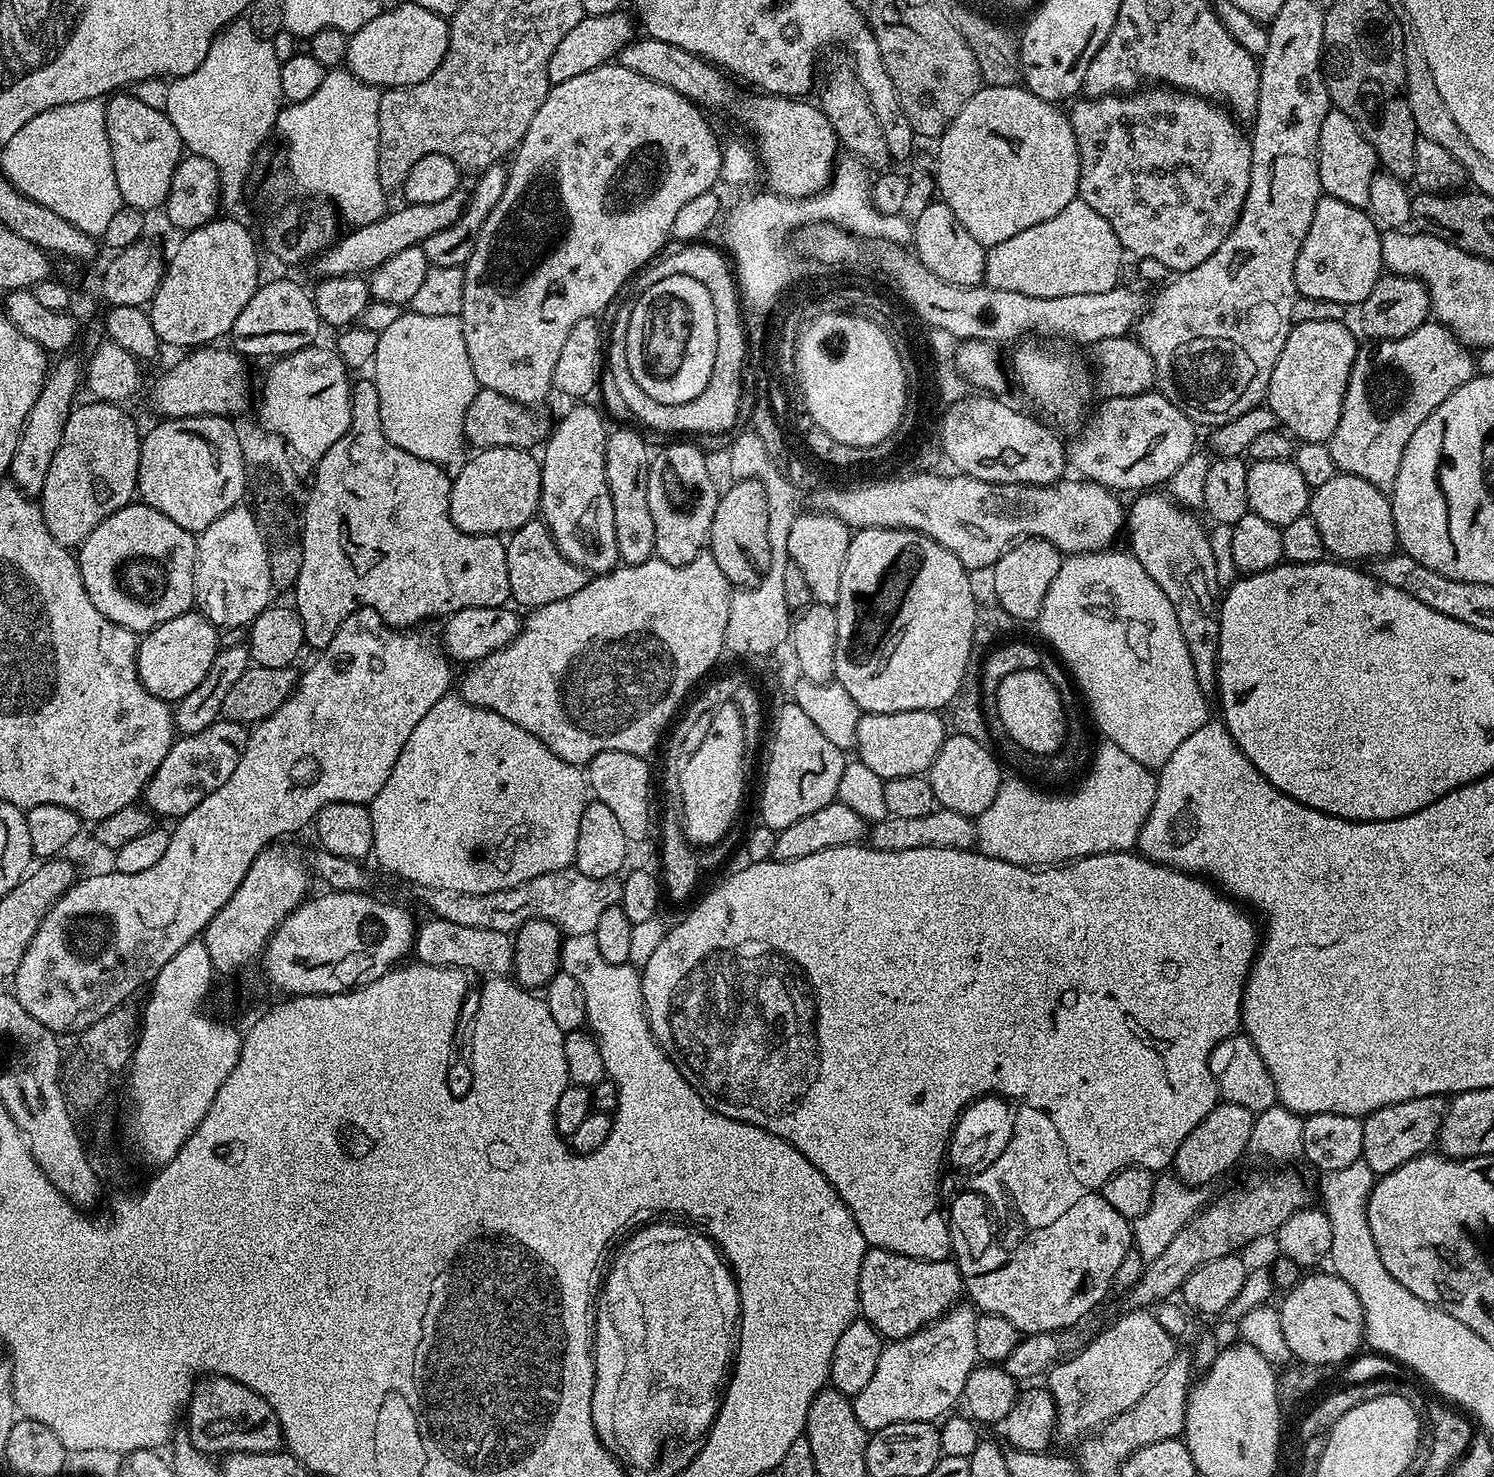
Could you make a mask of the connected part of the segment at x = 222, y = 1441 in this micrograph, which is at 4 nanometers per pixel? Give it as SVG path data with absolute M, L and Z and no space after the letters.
M209 1375L208 1380L204 1380L200 1385L193 1387L190 1392L188 1404L188 1424L186 1431L190 1442L197 1448L207 1454L227 1454L230 1452L274 1452L284 1444L284 1431L278 1422L278 1414L254 1390L242 1386L236 1380L231 1380L229 1376Z

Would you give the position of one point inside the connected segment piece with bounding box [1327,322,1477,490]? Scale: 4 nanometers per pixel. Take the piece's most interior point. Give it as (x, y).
(1392, 391)

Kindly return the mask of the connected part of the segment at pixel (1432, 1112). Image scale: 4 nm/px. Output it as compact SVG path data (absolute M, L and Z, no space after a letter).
M1423 1096L1390 1106L1382 1106L1363 1117L1362 1162L1370 1166L1377 1177L1385 1176L1390 1170L1398 1170L1410 1158L1423 1156L1428 1148L1437 1143L1442 1118L1448 1109L1448 1100L1442 1096Z

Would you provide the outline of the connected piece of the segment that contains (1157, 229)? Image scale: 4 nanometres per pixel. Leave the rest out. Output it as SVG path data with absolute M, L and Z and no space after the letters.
M1144 86L1127 94L1080 98L1072 106L1070 119L1080 155L1079 199L1085 200L1098 214L1102 214L1106 218L1111 229L1117 234L1118 241L1120 241L1125 253L1132 255L1133 252L1140 260L1158 258L1162 262L1162 266L1166 266L1169 273L1172 274L1189 272L1194 270L1194 266L1202 266L1202 262L1206 262L1206 258L1210 258L1210 254L1214 254L1214 250L1218 250L1218 246L1222 246L1222 242L1235 228L1238 218L1242 214L1242 206L1246 202L1246 194L1250 190L1252 145L1245 129L1243 132L1239 128L1241 125L1238 123L1237 117L1231 111L1221 107L1219 103L1167 86Z

